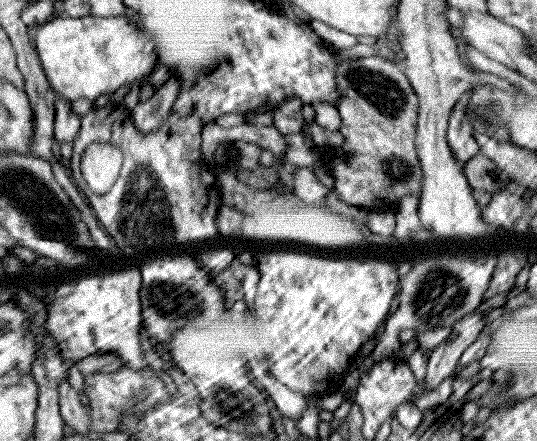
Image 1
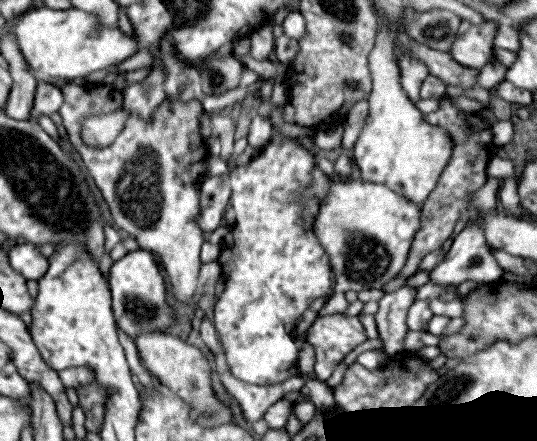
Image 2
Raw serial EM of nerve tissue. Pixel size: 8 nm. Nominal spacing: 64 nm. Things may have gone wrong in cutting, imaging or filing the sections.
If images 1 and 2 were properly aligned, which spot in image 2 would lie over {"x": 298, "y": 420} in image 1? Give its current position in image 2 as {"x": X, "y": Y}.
{"x": 265, "y": 405}

